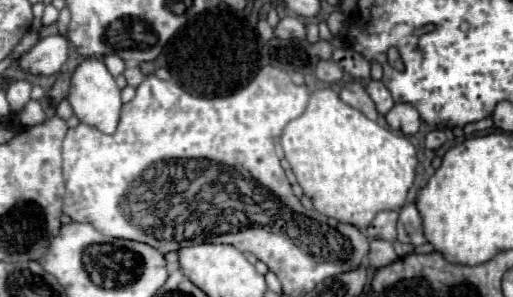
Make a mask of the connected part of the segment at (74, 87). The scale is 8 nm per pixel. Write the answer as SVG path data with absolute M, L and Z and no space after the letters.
M84 58L78 64L78 68L74 70L72 80L70 80L68 102L80 122L98 128L104 134L112 134L116 130L118 120L120 120L120 108L122 108L120 88L116 86L114 76L108 72L106 64L100 58Z

